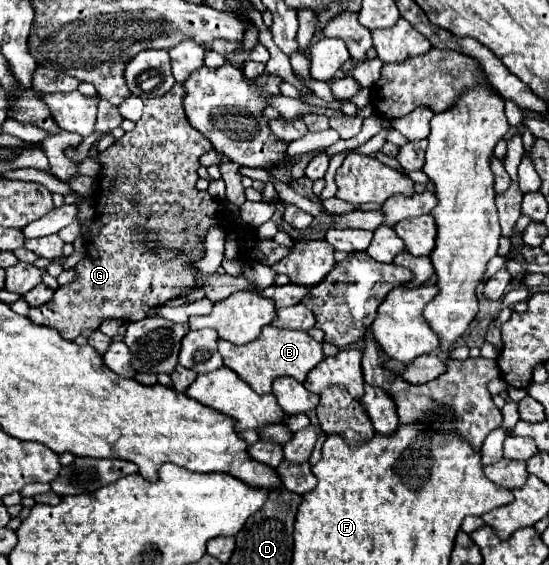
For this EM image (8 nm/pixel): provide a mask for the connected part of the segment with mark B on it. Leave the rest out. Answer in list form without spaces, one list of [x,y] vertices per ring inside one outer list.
[[[272,324],[262,328],[258,340],[252,340],[244,346],[236,346],[232,342],[220,340],[218,342],[218,352],[224,358],[224,366],[232,368],[258,394],[270,394],[272,392],[272,382],[278,376],[292,376],[298,382],[304,382],[308,372],[312,368],[316,368],[316,364],[324,358],[322,344],[316,342],[314,338],[310,338],[304,330],[282,330],[282,328],[272,326]]]

